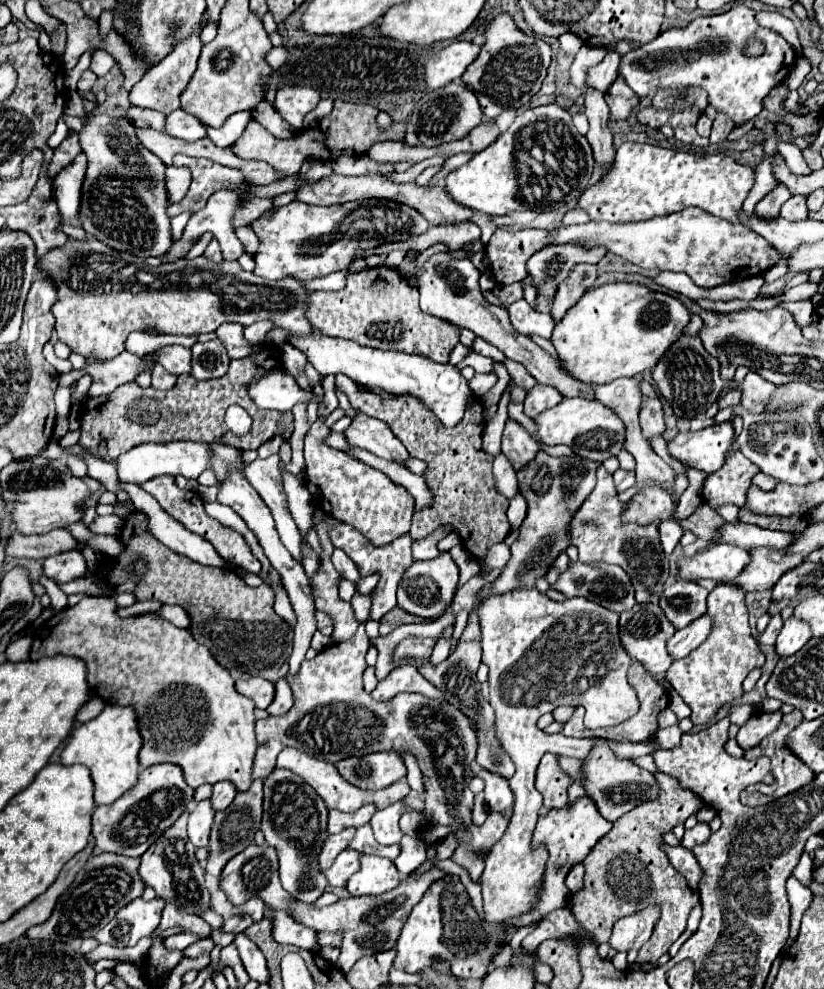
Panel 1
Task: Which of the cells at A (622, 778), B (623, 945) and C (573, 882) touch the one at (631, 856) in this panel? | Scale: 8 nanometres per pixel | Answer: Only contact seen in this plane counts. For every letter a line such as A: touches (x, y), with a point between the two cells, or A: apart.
A: touches (643, 801)
B: touches (633, 913)
C: touches (583, 880)

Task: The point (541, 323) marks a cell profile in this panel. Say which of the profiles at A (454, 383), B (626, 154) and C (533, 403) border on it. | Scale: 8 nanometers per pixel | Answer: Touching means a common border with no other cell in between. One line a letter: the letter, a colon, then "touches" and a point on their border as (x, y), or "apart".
A: apart
B: apart
C: apart

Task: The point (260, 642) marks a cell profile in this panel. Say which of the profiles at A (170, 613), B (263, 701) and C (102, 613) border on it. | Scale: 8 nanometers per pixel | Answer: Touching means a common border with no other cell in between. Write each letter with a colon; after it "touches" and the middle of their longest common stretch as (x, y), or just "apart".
A: touches (184, 609)
B: touches (263, 678)
C: touches (208, 651)

